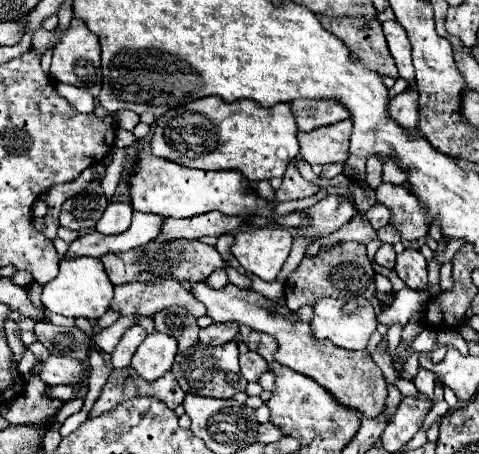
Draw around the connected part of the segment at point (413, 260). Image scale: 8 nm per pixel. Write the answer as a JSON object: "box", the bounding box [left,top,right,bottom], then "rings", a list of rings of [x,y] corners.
{"box":[396,248,428,288],"rings":[[[406,248],[402,254],[398,254],[396,258],[396,272],[398,276],[404,280],[404,284],[408,288],[426,288],[426,268],[428,268],[428,262],[426,258],[422,256],[420,250],[414,250],[414,248]]]}

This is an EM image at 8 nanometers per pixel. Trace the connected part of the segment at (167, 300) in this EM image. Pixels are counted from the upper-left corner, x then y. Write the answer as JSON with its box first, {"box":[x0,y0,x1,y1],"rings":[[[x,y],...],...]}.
{"box":[112,278,206,318],"rings":[[[162,278],[150,284],[130,282],[114,288],[112,310],[120,312],[122,316],[130,316],[130,314],[152,316],[168,306],[182,306],[196,318],[206,314],[204,304],[196,300],[186,286],[182,286],[172,278]]]}

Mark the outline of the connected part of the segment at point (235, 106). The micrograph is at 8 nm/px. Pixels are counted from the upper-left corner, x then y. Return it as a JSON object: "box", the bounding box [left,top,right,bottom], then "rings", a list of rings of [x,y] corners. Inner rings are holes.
{"box":[150,96,298,182],"rings":[[[218,96],[192,100],[184,106],[176,106],[164,116],[160,116],[152,128],[152,140],[150,140],[150,152],[158,158],[176,162],[186,168],[200,168],[200,170],[238,170],[242,172],[250,182],[270,180],[270,178],[282,178],[288,162],[298,156],[298,126],[292,116],[292,110],[288,104],[276,104],[272,108],[262,108],[254,100],[236,100],[236,102],[224,102]]]}

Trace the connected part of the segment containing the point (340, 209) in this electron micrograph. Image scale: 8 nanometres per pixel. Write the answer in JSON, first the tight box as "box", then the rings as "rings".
{"box":[298,196,358,238],"rings":[[[326,196],[318,204],[310,206],[306,212],[312,216],[312,226],[300,228],[298,236],[322,238],[322,236],[328,236],[330,232],[342,228],[350,218],[354,218],[358,214],[358,208],[352,198]]]}

